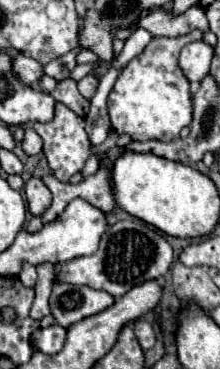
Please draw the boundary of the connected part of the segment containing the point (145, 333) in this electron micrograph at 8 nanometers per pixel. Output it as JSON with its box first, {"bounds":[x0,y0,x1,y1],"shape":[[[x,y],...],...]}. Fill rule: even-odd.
{"bounds":[133,319,155,351],"shape":[[[137,319],[133,323],[133,331],[135,331],[135,337],[137,337],[143,351],[147,351],[147,349],[151,349],[155,345],[155,333],[153,333],[153,327],[151,327],[149,321]]]}

